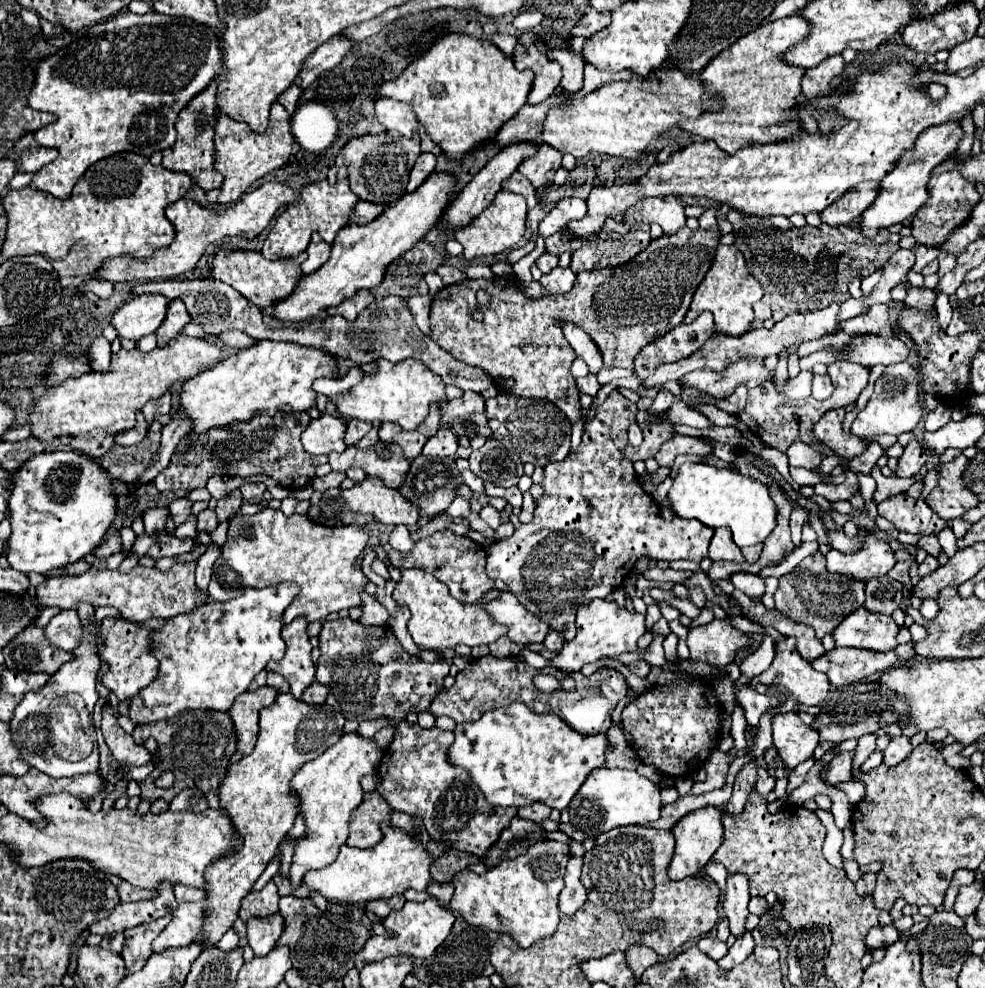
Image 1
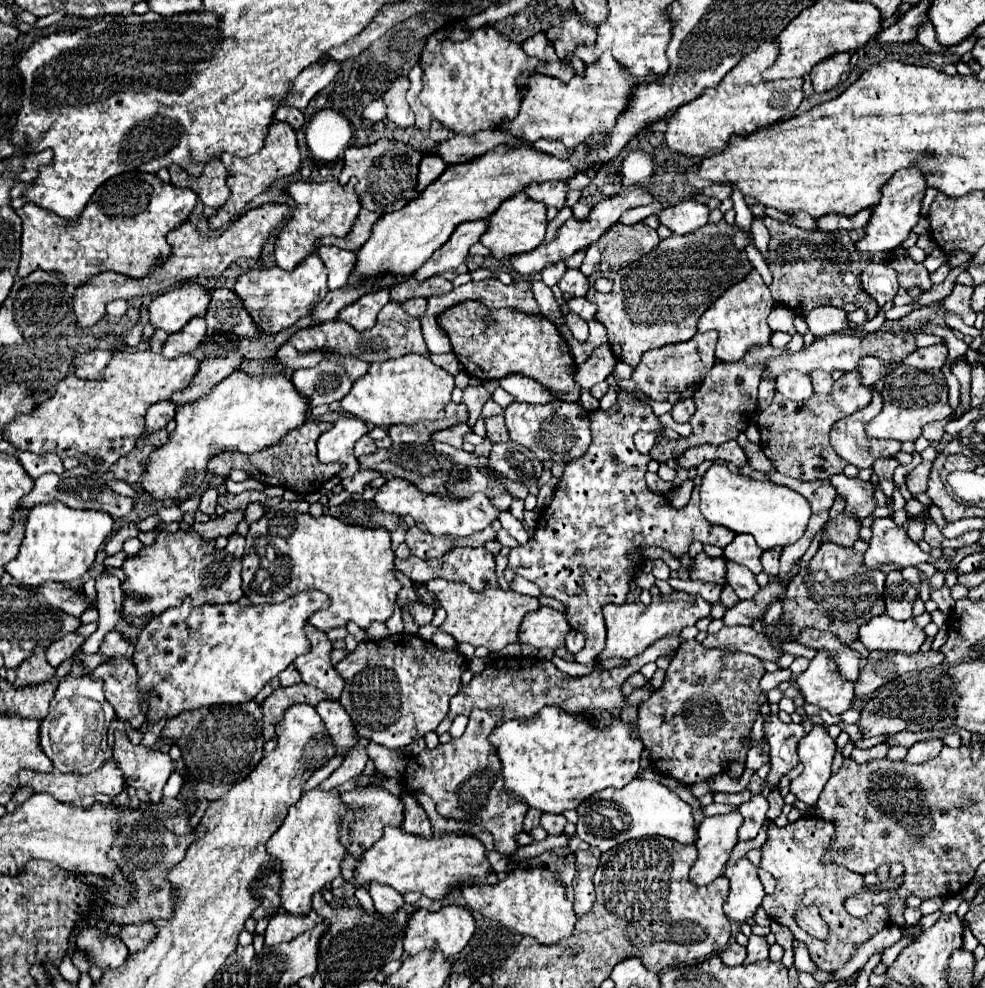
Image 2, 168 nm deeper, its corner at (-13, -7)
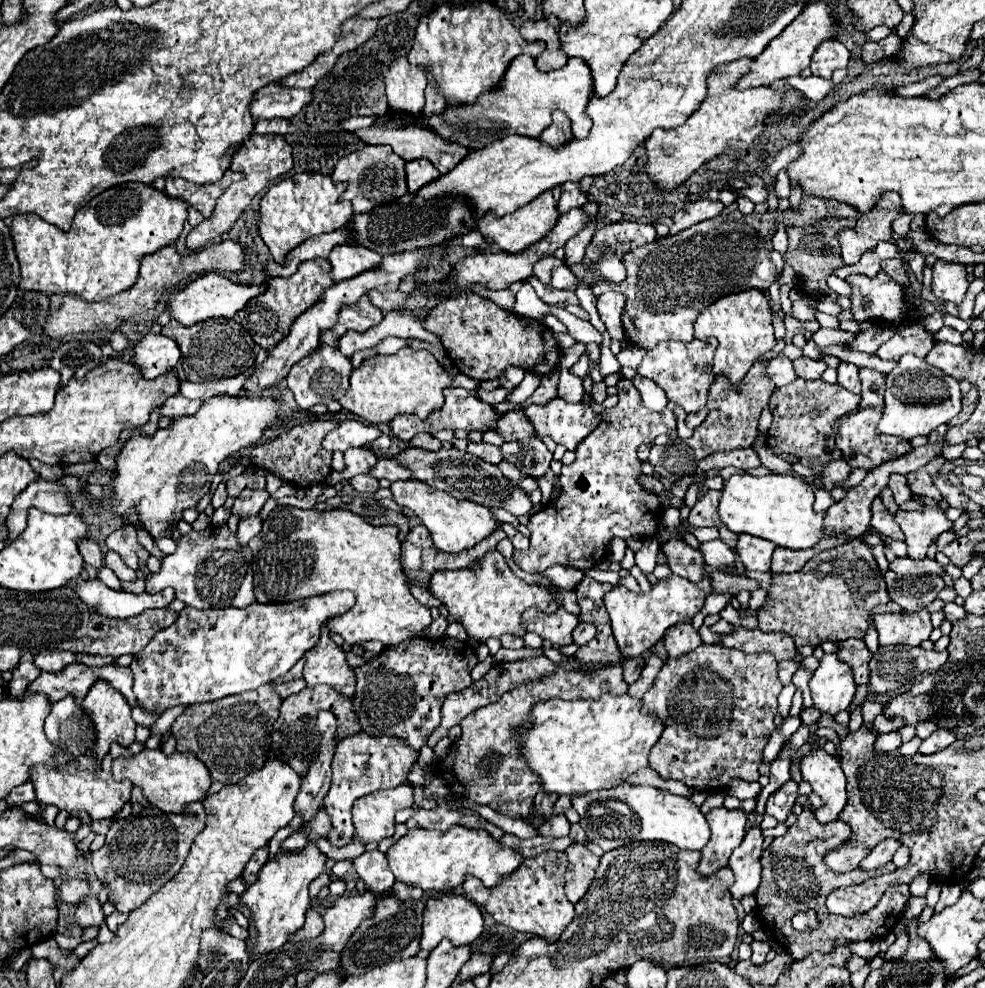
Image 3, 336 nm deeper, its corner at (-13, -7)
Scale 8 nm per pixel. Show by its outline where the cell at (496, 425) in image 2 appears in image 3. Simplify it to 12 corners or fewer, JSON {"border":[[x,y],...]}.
{"border":[[519,410],[499,418],[497,434],[505,442],[533,436],[533,426]]}

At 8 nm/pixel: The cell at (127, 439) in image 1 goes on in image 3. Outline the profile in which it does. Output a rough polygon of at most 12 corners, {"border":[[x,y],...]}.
{"border":[[167,398],[159,408],[167,418],[195,414],[203,400]]}

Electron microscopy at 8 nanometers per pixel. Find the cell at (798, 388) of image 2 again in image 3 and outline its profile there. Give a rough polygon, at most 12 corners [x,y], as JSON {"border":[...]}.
{"border":[[785,356],[769,360],[769,378],[777,388],[797,380]]}

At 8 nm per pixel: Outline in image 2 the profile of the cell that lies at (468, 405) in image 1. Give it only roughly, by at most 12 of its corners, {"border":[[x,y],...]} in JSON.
{"border":[[467,424],[433,432],[431,442],[461,448]]}

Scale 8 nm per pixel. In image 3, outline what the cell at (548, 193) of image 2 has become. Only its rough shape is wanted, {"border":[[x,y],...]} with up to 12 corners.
{"border":[[561,184],[559,212],[587,202],[579,184]]}

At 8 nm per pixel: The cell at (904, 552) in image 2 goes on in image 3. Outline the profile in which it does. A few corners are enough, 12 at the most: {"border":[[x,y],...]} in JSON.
{"border":[[939,508],[897,512],[909,558],[925,558],[953,522]]}

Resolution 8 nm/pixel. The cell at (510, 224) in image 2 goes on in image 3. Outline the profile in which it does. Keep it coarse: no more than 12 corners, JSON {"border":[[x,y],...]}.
{"border":[[543,192],[515,212],[481,216],[477,230],[517,254],[557,222],[557,202]]}

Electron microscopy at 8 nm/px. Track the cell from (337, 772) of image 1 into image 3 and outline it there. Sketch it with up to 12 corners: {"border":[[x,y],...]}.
{"border":[[281,848],[241,896],[259,940],[249,960],[305,924],[327,856]]}

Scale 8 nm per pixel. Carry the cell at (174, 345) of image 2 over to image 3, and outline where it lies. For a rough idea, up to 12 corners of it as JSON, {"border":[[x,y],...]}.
{"border":[[149,332],[135,348],[135,362],[147,378],[173,370],[179,344]]}

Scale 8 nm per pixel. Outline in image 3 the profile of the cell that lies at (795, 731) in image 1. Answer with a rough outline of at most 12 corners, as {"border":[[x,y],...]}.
{"border":[[823,748],[801,758],[801,776],[823,800],[821,824],[847,800],[839,758]]}

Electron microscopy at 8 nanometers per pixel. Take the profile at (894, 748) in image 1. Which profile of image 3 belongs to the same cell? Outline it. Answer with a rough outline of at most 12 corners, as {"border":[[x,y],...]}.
{"border":[[939,728],[923,740],[921,754],[935,754],[953,744],[955,734]]}

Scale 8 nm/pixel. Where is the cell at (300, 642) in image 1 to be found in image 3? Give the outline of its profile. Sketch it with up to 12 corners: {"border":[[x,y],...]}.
{"border":[[321,628],[321,640],[305,652],[307,686],[329,684],[345,696],[355,674],[345,652]]}

